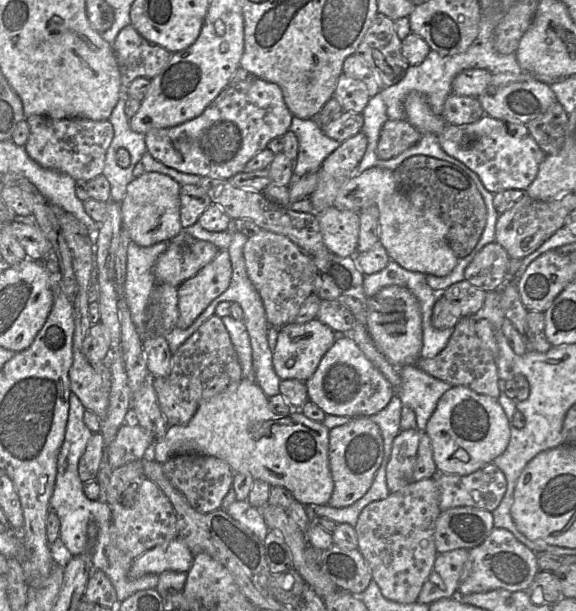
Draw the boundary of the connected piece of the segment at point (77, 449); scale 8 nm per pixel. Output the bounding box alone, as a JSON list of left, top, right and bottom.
[49,392,109,556]

